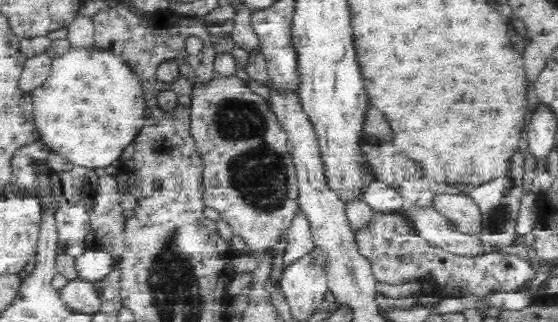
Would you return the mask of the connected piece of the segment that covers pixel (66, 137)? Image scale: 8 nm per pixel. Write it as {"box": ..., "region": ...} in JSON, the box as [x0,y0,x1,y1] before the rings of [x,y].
{"box":[32,47,146,170],"region":[[[70,47],[61,57],[53,59],[49,79],[32,94],[32,112],[40,141],[50,150],[62,155],[71,166],[88,170],[106,168],[119,160],[123,149],[134,141],[142,125],[146,103],[141,92],[141,82],[131,68],[114,53],[94,47]]]}

